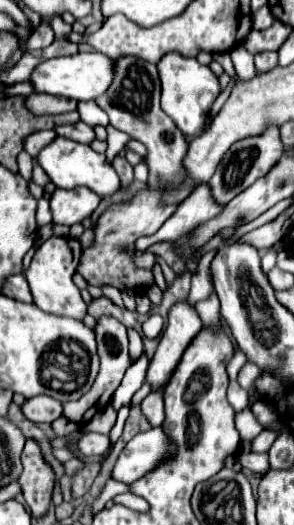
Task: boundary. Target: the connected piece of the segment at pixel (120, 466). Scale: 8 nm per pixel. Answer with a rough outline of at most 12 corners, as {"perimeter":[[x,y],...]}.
{"perimeter":[[162,427],[128,441],[112,477],[134,483],[174,457]]}

